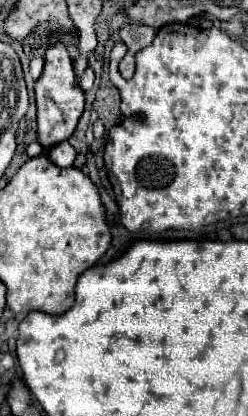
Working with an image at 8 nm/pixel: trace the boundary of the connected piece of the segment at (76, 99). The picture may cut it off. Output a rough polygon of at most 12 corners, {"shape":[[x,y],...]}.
{"shape":[[67,48],[45,52],[35,83],[37,141],[69,139],[85,97]]}

